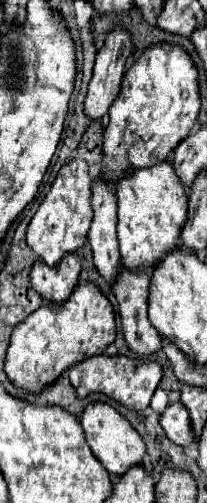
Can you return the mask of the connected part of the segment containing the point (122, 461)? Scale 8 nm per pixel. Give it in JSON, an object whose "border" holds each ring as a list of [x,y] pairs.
{"border":[[[104,401],[88,403],[84,413],[80,415],[80,425],[84,429],[84,435],[86,435],[90,449],[102,461],[102,465],[112,473],[112,477],[120,477],[132,465],[142,465],[142,461],[144,461],[142,457],[146,455],[146,447],[142,443],[142,437],[128,423],[128,419],[122,417],[112,405],[104,403]]]}

